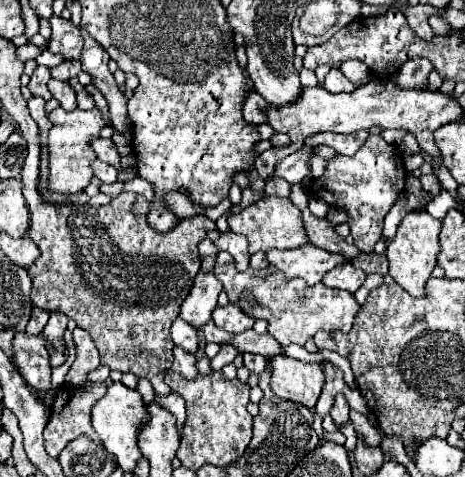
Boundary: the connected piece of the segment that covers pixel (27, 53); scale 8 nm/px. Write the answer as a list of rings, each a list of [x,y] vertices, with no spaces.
[[[25,44],[16,49],[17,57],[22,61],[26,62],[31,59],[35,59],[43,50],[33,44]]]

